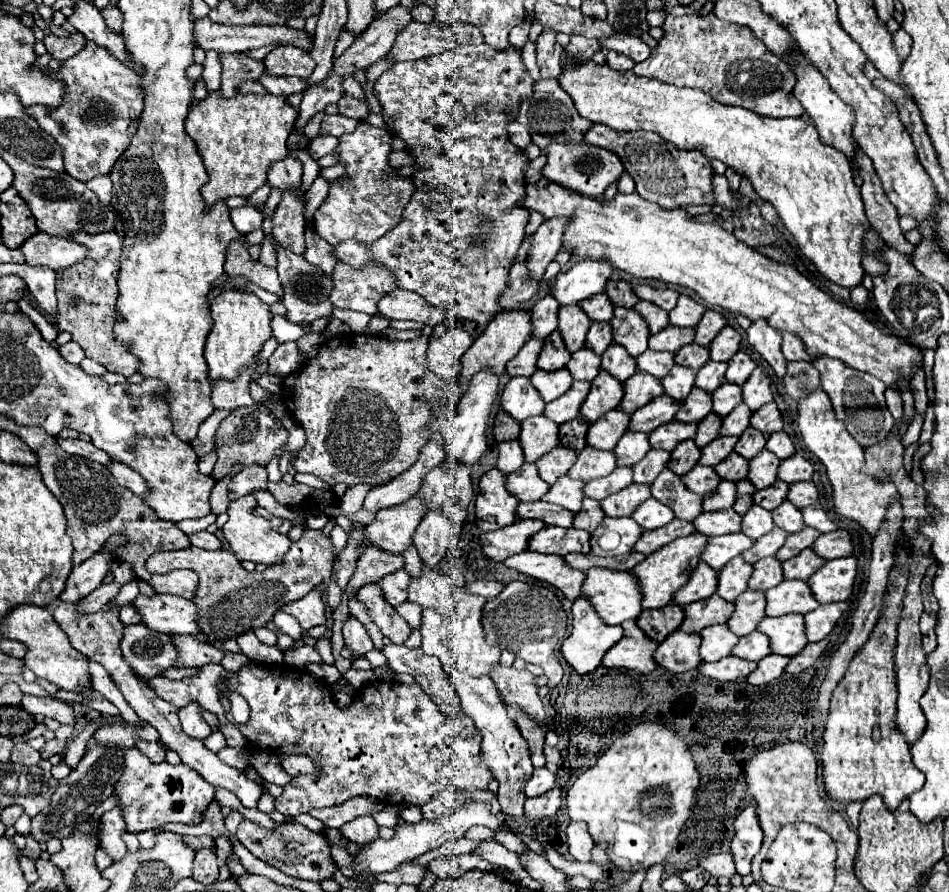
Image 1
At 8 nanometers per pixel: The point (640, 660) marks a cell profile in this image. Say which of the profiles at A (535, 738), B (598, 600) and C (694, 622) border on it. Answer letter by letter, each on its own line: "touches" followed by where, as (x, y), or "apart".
A: apart
B: touches (627, 619)
C: apart

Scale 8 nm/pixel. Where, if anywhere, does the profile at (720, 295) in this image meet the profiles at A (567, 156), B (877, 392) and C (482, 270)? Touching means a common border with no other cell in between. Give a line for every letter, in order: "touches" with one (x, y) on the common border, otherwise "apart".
A: touches (570, 189)
B: touches (852, 368)
C: touches (524, 199)

